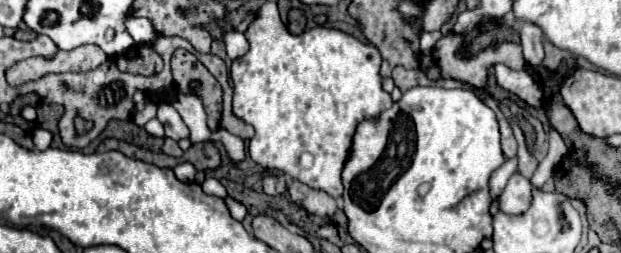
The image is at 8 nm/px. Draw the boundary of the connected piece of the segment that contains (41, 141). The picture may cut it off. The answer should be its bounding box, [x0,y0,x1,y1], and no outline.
[32,128,52,150]

